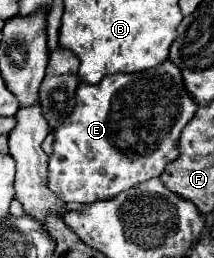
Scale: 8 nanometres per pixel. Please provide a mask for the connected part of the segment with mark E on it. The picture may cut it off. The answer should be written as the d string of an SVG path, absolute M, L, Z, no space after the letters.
M164 61L156 69L132 75L104 77L104 81L96 85L78 85L76 107L54 133L54 147L48 161L48 187L54 193L60 193L64 201L94 203L112 199L132 185L158 177L166 163L176 159L176 141L184 125L194 117L196 109L198 103L186 91L182 73L172 61Z

